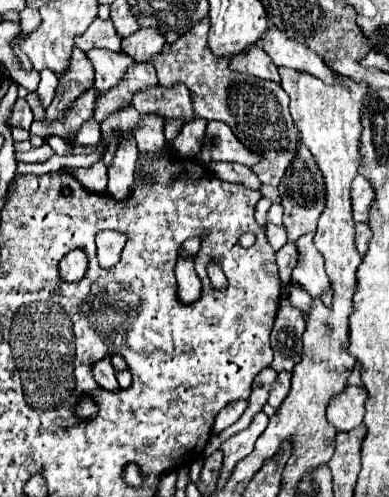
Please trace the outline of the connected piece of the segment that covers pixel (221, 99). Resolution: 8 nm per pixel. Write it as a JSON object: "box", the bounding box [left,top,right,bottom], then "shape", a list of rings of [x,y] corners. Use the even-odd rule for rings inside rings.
{"box":[153,19,299,187],"shape":[[[201,19],[175,43],[165,43],[163,51],[153,57],[159,83],[171,85],[175,81],[183,81],[191,93],[195,115],[207,121],[225,121],[249,149],[263,153],[261,165],[253,167],[253,171],[261,183],[277,187],[287,165],[295,157],[299,143],[297,127],[289,115],[289,97],[279,83],[229,69],[231,57],[215,57],[211,53],[207,45],[207,31],[209,19]]]}

